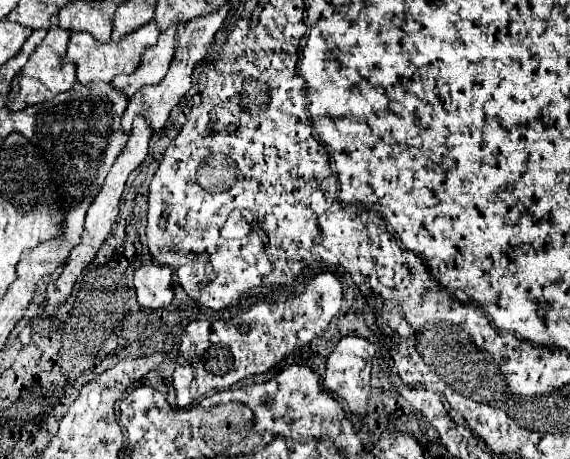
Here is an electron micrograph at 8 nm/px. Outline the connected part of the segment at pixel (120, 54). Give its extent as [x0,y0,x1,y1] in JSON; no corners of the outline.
[66,20,160,84]

